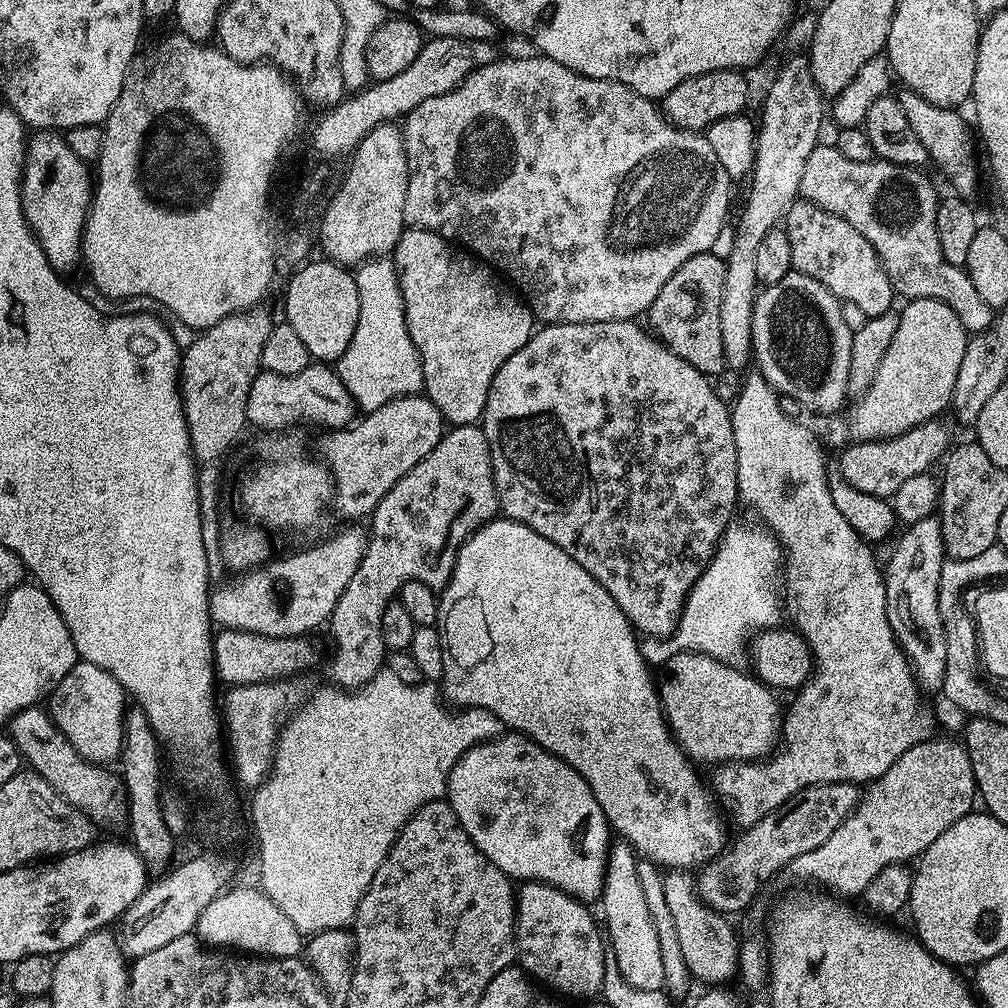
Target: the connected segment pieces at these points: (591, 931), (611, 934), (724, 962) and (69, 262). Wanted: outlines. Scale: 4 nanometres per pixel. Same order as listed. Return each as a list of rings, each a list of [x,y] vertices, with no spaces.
[[[537,880],[521,883],[515,894],[516,958],[519,967],[545,989],[561,992],[556,993],[561,997],[595,997],[604,977],[606,940],[601,925],[598,920],[596,925],[588,909],[591,907],[585,901],[575,900],[570,894]]]
[[[617,839],[608,849],[608,865],[604,875],[604,920],[606,940],[610,945],[611,959],[615,960],[622,978],[638,990],[652,990],[652,931],[654,922],[650,922],[650,910],[646,910],[646,898],[642,886],[638,883],[637,857],[628,843]]]
[[[672,870],[664,876],[666,886],[666,903],[670,906],[670,915],[674,918],[674,926],[678,930],[678,943],[682,945],[682,954],[686,958],[686,966],[690,970],[693,981],[704,983],[704,986],[724,986],[727,980],[737,975],[740,962],[740,940],[732,929],[727,915],[715,912],[710,905],[702,902],[696,892],[696,876],[688,870]]]
[[[44,130],[33,135],[24,153],[24,177],[20,179],[20,197],[24,217],[31,226],[36,241],[42,246],[50,266],[67,274],[82,260],[84,223],[92,204],[94,176],[84,160],[63,140],[63,135]]]

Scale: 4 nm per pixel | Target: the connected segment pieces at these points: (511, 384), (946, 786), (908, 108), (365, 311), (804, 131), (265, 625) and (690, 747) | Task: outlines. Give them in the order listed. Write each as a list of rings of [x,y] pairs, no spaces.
[[[607,320],[606,322],[590,322],[589,324],[544,324],[541,327],[541,332],[540,329],[533,331],[532,336],[526,342],[526,346],[522,346],[522,350],[510,354],[510,358],[506,358],[506,362],[498,370],[498,374],[494,374],[494,382],[490,386],[486,398],[482,427],[490,442],[492,473],[494,474],[494,486],[498,494],[498,502],[500,503],[500,512],[507,519],[522,522],[526,526],[530,526],[530,530],[538,530],[538,534],[542,534],[542,538],[550,538],[550,542],[562,546],[562,550],[566,550],[566,554],[570,554],[570,558],[574,558],[574,562],[578,562],[578,566],[582,566],[582,570],[589,572],[607,590],[610,598],[614,598],[614,602],[622,610],[622,614],[626,614],[626,618],[641,637],[667,638],[675,632],[678,622],[682,618],[684,600],[688,597],[688,591],[695,586],[708,563],[712,561],[712,555],[716,552],[720,539],[724,537],[724,532],[729,524],[733,523],[732,511],[735,510],[736,504],[738,505],[740,494],[738,474],[736,473],[736,447],[734,446],[732,414],[729,405],[727,403],[724,405],[723,398],[716,393],[716,388],[712,385],[715,383],[704,373],[699,372],[697,368],[690,366],[690,362],[678,358],[678,354],[674,354],[666,345],[661,344],[653,335],[650,335],[643,327],[640,329],[638,325],[636,320]]]
[[[933,738],[915,744],[906,750],[906,754],[902,754],[902,758],[898,758],[898,762],[894,762],[894,766],[890,766],[890,770],[886,770],[886,774],[867,785],[856,809],[846,817],[842,826],[838,826],[838,830],[834,830],[834,834],[830,834],[830,838],[826,838],[826,842],[822,842],[822,846],[810,850],[810,854],[798,854],[798,858],[789,862],[786,876],[792,880],[821,884],[824,887],[821,889],[840,898],[859,897],[866,886],[870,886],[870,882],[874,882],[874,878],[886,870],[886,866],[915,861],[930,846],[930,842],[942,834],[942,830],[950,830],[954,822],[973,811],[975,804],[972,803],[977,803],[977,800],[976,775],[968,751],[959,739]]]
[[[901,87],[900,92],[895,93],[895,98],[900,104],[902,110],[906,114],[906,119],[910,122],[910,127],[914,130],[914,135],[918,138],[919,142],[926,148],[926,154],[934,165],[940,167],[942,175],[948,179],[948,184],[953,193],[965,198],[972,198],[972,195],[980,188],[980,168],[976,165],[976,148],[978,152],[978,144],[974,139],[974,132],[968,129],[968,124],[959,115],[961,114],[955,108],[943,108],[942,106],[934,106],[930,102],[926,102],[926,98],[922,98],[917,92],[911,92],[910,89]]]
[[[373,258],[355,269],[360,309],[358,330],[346,346],[346,354],[335,361],[342,386],[350,390],[357,409],[367,414],[399,396],[417,395],[424,387],[420,355],[406,330],[406,314],[398,286],[396,268],[391,259]]]
[[[803,55],[788,60],[780,68],[780,73],[772,80],[768,93],[764,96],[764,113],[758,119],[756,134],[756,161],[752,167],[750,183],[752,190],[748,194],[748,202],[744,208],[744,217],[740,220],[740,229],[732,240],[732,249],[726,255],[724,266],[724,289],[722,290],[722,350],[724,362],[729,369],[747,369],[752,354],[752,315],[756,305],[758,291],[758,246],[762,246],[762,238],[770,234],[787,217],[788,211],[800,196],[802,170],[806,170],[806,158],[821,143],[820,127],[826,120],[826,97],[818,90],[812,77],[812,66]]]
[[[348,526],[352,528],[344,528],[337,536],[332,536],[329,540],[324,540],[321,544],[316,544],[313,548],[308,548],[305,552],[296,552],[293,556],[284,556],[281,560],[277,558],[269,559],[268,563],[260,565],[258,568],[253,568],[251,572],[245,572],[239,578],[232,578],[236,580],[228,580],[225,584],[220,584],[211,589],[210,599],[208,605],[212,611],[212,619],[221,629],[233,628],[234,630],[252,631],[254,634],[262,634],[268,636],[303,636],[305,634],[312,634],[312,631],[322,625],[329,619],[331,612],[338,604],[338,600],[342,597],[342,592],[350,582],[350,578],[354,578],[354,570],[358,570],[358,562],[362,562],[362,554],[364,553],[364,546],[366,543],[365,529],[360,526]]]
[[[676,652],[659,669],[660,707],[664,710],[664,719],[668,722],[668,729],[671,730],[672,737],[680,743],[680,749],[688,755],[689,760],[699,762],[701,765],[703,765],[702,763],[712,764],[711,766],[719,765],[721,762],[755,762],[765,759],[777,747],[782,736],[782,707],[780,708],[779,702],[776,701],[778,699],[777,693],[769,688],[767,684],[763,684],[761,680],[757,680],[755,675],[748,673],[747,676],[746,673],[740,671],[744,670],[731,664],[723,664],[720,660],[701,652]]]

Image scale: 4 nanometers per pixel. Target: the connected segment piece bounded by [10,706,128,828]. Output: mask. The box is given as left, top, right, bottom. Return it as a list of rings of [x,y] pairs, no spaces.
[[[40,706],[27,708],[10,721],[12,741],[27,767],[37,772],[63,800],[70,802],[70,806],[85,812],[93,824],[105,824],[108,828],[116,828],[120,823],[123,825],[128,818],[128,794],[123,779],[116,772],[108,772],[112,770],[107,767],[83,760],[58,730],[51,715],[42,709]]]

